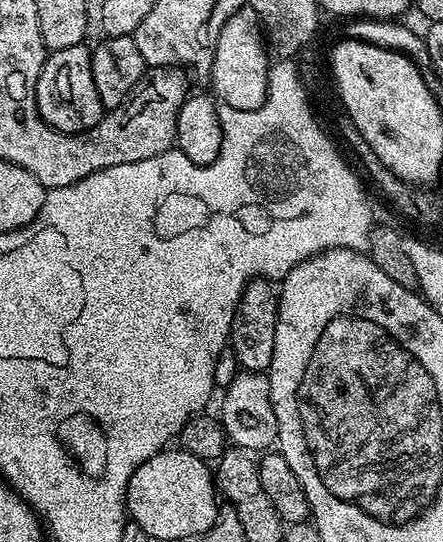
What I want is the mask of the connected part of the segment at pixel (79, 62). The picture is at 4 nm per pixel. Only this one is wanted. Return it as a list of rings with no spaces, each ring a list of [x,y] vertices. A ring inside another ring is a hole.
[[[83,43],[77,45],[69,45],[69,49],[61,49],[60,51],[53,51],[48,54],[47,60],[43,63],[43,66],[39,68],[39,80],[35,86],[35,104],[39,110],[39,116],[43,118],[53,129],[57,129],[61,133],[66,135],[78,135],[81,131],[88,131],[93,125],[97,125],[101,122],[105,114],[105,108],[101,97],[97,95],[97,85],[93,85],[93,69],[91,68],[91,51],[86,48]]]

